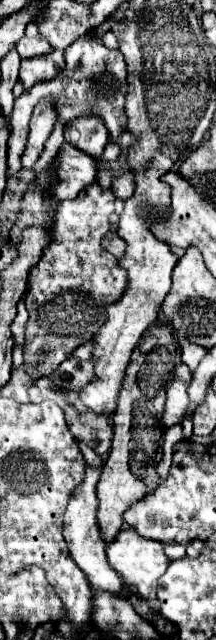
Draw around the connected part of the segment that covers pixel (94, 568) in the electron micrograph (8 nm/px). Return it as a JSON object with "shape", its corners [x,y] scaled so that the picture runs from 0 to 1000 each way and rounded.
{"shape":[[[398,728],[398,741],[389,741],[380,756],[361,756],[361,763],[343,763],[343,769],[324,772],[315,794],[306,794],[306,803],[296,803],[296,841],[315,847],[315,859],[343,872],[343,878],[389,891],[426,919],[491,922],[491,925],[556,925],[565,909],[556,909],[546,897],[491,878],[491,863],[481,863],[491,850],[472,847],[463,825],[454,825],[454,816],[444,816],[444,797],[454,797],[444,756],[454,756],[454,744],[463,744],[463,731]]]}

